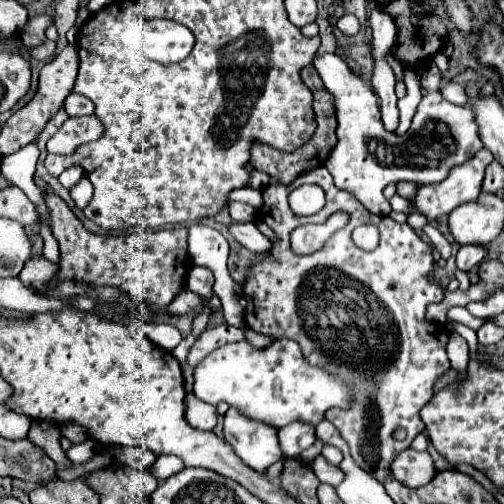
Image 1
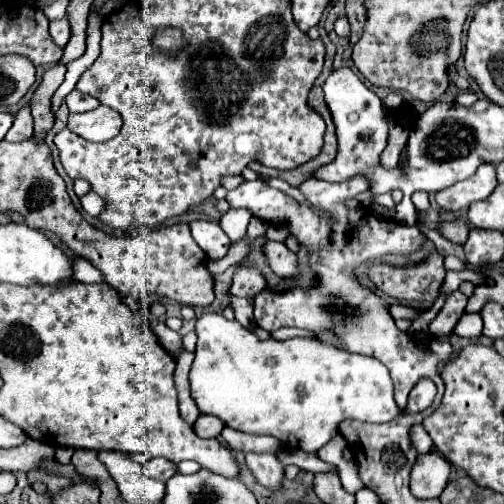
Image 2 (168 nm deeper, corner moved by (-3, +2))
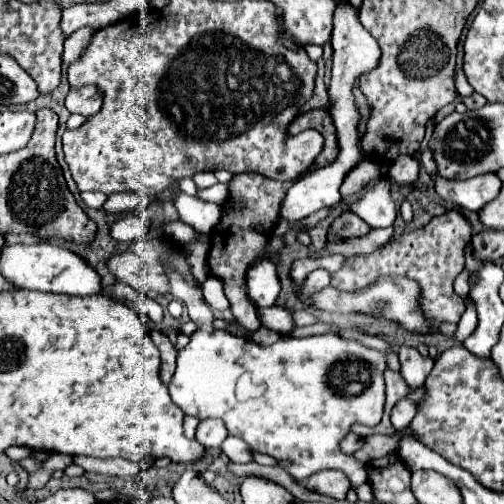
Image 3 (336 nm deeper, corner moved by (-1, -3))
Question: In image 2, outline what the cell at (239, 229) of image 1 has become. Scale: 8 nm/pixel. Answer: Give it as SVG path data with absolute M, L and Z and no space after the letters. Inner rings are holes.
M268 240L264 246L266 258L270 268L282 278L296 278L298 276L298 256L290 252L282 242Z

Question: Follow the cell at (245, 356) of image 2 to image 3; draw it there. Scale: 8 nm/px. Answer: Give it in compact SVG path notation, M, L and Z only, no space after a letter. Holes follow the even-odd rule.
M168 263L166 267L170 275L170 293L188 305L188 315L198 325L198 329L190 337L190 343L182 351L178 351L178 365L168 385L172 401L186 415L192 415L200 421L212 419L212 417L222 419L226 423L228 435L244 439L254 451L272 455L278 461L290 461L292 464L288 468L288 473L298 482L306 481L312 473L322 471L322 469L340 469L350 477L354 487L362 485L366 481L366 465L354 459L352 455L344 455L338 449L338 441L350 431L354 423L374 427L382 421L384 401L386 401L386 387L384 387L382 371L386 369L386 355L358 341L346 341L332 333L302 337L302 339L288 339L288 341L280 339L274 345L264 347L250 339L236 337L228 331L220 331L212 325L214 315L210 307L206 307L204 299L200 297L200 289L194 289L188 283L182 283L182 277L170 271ZM344 357L368 363L372 369L372 381L360 395L338 395L338 391L328 383L330 369L334 369L336 363L342 363Z

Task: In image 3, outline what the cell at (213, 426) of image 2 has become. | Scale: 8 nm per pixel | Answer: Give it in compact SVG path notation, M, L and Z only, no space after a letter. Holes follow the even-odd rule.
M204 419L196 429L196 439L204 447L220 447L228 431L220 419Z

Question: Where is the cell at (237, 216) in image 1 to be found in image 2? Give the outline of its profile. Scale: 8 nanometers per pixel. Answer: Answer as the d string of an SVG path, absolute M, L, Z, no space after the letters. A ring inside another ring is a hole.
M228 210L222 218L220 218L220 226L222 230L228 234L230 242L238 242L244 238L248 222L250 222L252 214L248 214L246 210Z

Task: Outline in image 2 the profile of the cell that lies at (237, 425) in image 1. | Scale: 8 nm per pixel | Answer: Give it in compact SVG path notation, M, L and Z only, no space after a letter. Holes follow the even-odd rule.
M246 454L246 464L252 470L258 484L264 488L278 492L284 478L284 466L276 460L274 454Z

